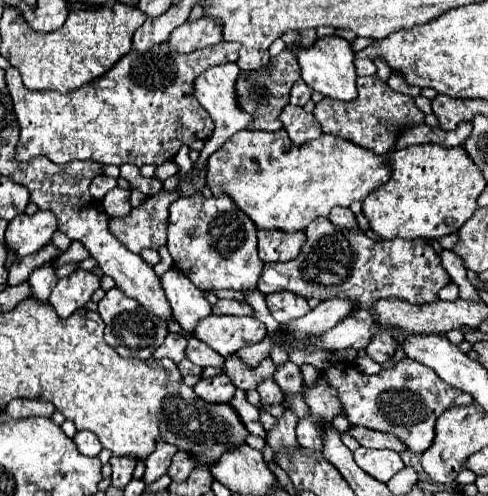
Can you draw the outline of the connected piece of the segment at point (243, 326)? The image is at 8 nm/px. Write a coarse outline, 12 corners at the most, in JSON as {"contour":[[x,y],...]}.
{"contour":[[207,316],[195,336],[223,358],[267,334],[257,318]]}

